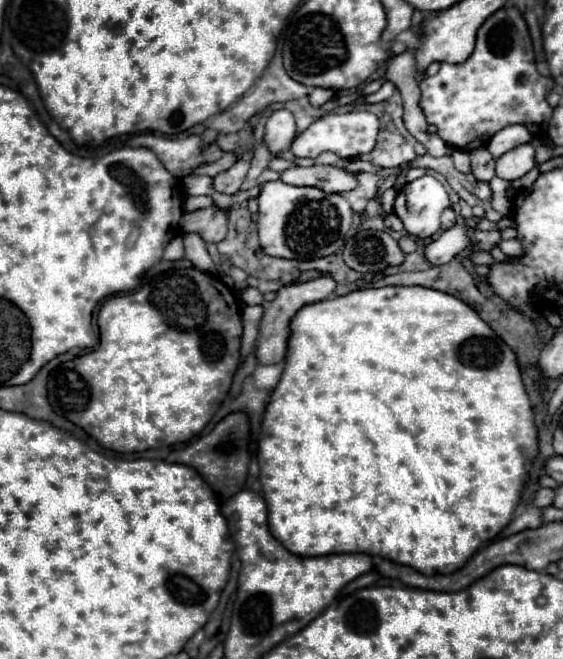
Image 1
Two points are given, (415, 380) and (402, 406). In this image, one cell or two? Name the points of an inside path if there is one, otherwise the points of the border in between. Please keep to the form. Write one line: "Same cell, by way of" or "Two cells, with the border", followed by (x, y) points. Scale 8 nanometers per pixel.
Same cell, by way of (411, 394)

